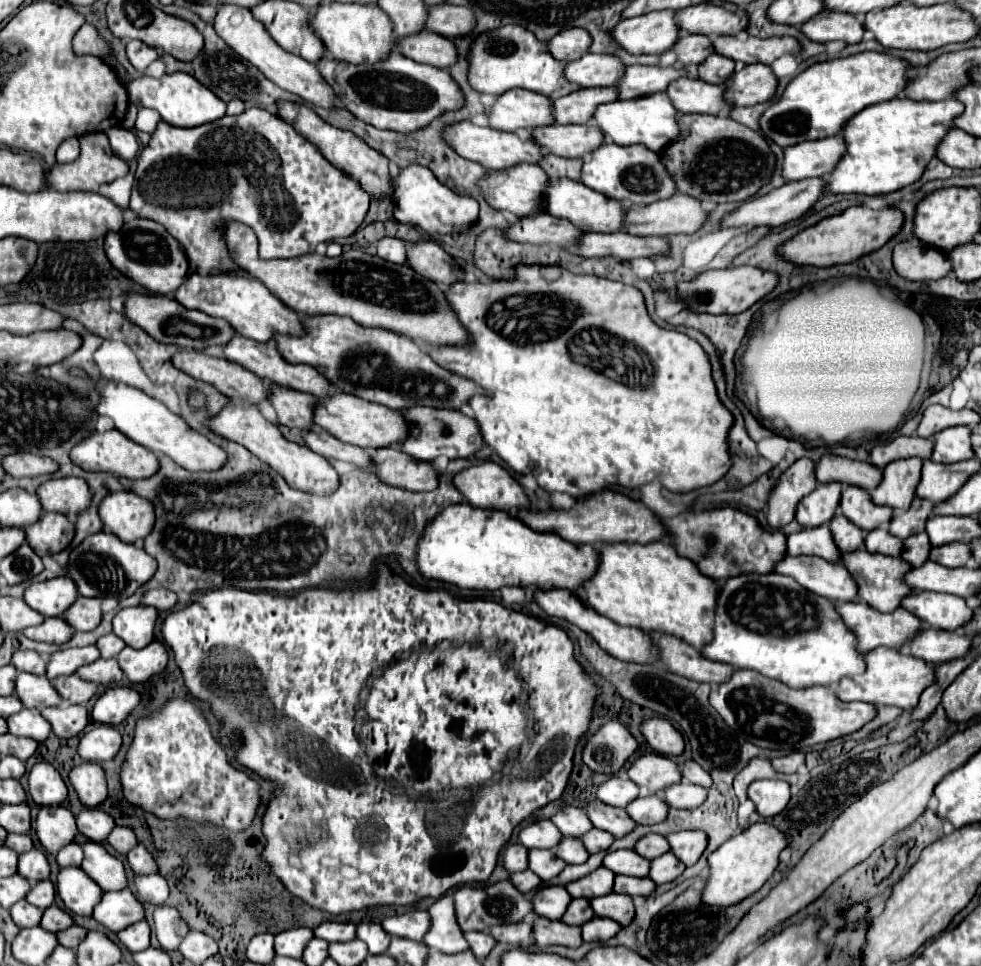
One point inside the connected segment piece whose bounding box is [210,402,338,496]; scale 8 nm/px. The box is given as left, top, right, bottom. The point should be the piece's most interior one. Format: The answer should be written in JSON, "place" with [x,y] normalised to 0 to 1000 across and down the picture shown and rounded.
{"place":[310,487]}

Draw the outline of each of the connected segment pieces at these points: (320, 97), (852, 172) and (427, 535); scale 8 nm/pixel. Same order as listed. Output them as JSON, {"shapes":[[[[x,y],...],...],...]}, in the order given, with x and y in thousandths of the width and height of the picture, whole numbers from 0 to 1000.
{"shapes":[[[[222,6],[222,14],[218,21],[218,29],[222,33],[222,37],[236,50],[241,52],[247,60],[251,60],[255,66],[259,66],[273,83],[277,83],[279,87],[283,87],[287,93],[304,97],[310,106],[318,108],[318,110],[326,110],[326,112],[349,112],[349,104],[345,104],[345,99],[340,99],[340,93],[336,91],[336,87],[332,87],[332,83],[328,83],[326,75],[322,72],[320,66],[308,62],[306,58],[300,58],[292,52],[287,52],[271,33],[271,29],[259,21],[257,12],[253,8],[243,8],[243,6]]],[[[911,101],[905,106],[889,108],[881,112],[877,118],[873,118],[858,135],[858,143],[862,145],[864,153],[860,164],[854,168],[852,176],[842,182],[842,199],[848,201],[905,201],[913,199],[922,193],[928,193],[936,188],[946,172],[946,168],[954,161],[954,153],[964,141],[964,137],[970,133],[972,120],[981,118],[981,108],[977,104],[958,104],[958,106],[948,106],[948,104],[924,104],[924,101]]],[[[461,522],[449,530],[434,545],[424,573],[424,586],[434,598],[485,611],[542,607],[548,611],[577,609],[587,613],[606,596],[610,584],[612,571],[603,565],[587,565],[561,551],[544,551],[518,530],[493,528],[479,522]]]]}

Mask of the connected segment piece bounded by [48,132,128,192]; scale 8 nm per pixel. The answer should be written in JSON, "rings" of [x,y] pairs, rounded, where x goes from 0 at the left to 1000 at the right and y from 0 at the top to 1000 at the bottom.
{"rings":[[[98,137],[98,139],[82,141],[82,153],[84,153],[84,157],[82,157],[80,166],[75,166],[73,170],[55,170],[49,174],[51,195],[55,195],[59,199],[77,199],[77,197],[100,199],[100,195],[104,190],[116,188],[118,184],[124,184],[130,180],[130,170],[114,157],[108,139]]]}

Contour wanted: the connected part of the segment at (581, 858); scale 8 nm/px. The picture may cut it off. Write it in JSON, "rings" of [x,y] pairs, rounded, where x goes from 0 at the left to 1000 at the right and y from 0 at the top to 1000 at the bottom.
{"rings":[[[573,867],[573,872],[565,878],[567,886],[573,888],[577,894],[595,894],[597,892],[597,878],[591,867]]]}

